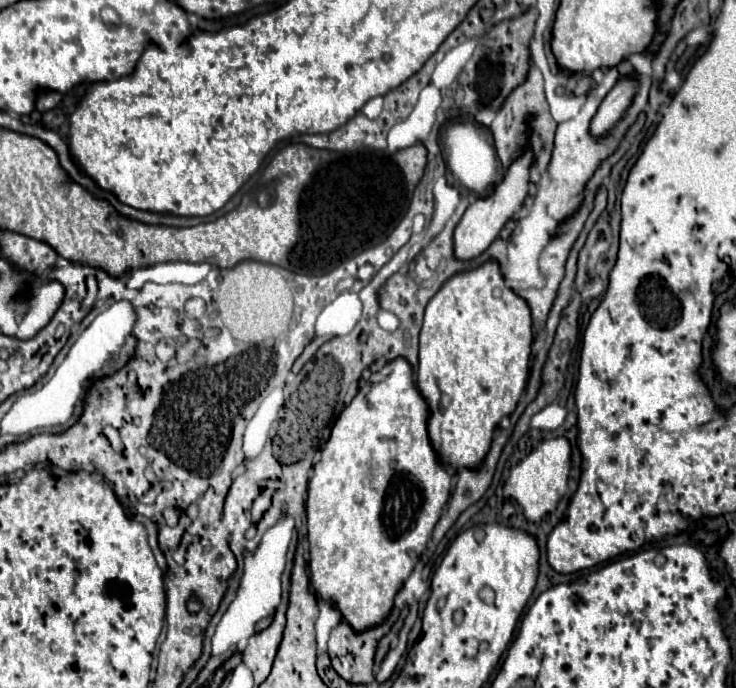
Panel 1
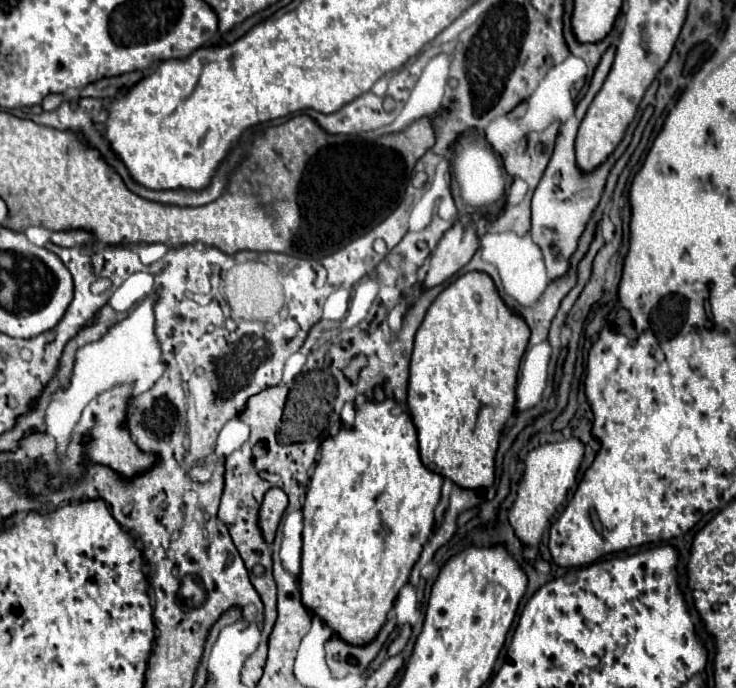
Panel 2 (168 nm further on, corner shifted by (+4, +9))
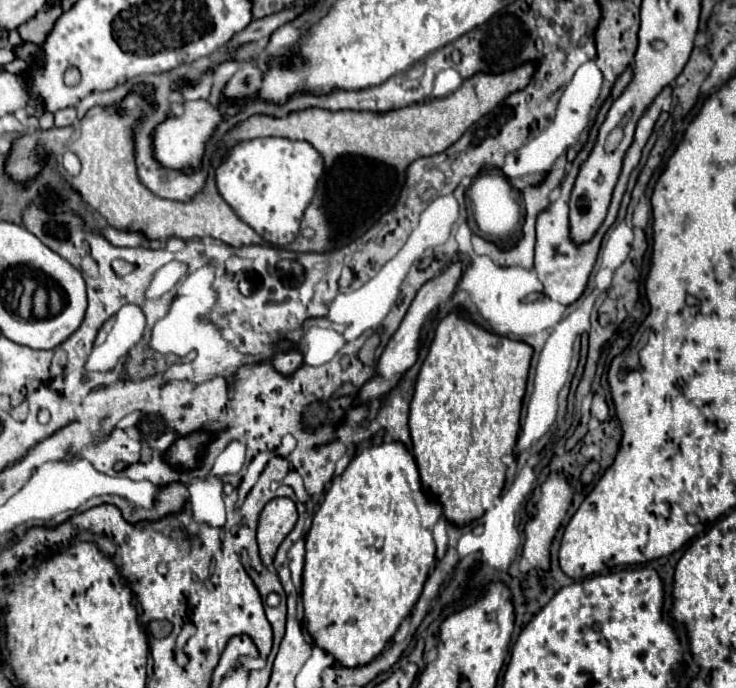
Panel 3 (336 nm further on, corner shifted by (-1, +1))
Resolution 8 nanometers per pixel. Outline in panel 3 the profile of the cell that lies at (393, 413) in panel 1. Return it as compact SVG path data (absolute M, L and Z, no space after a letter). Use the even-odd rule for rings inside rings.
M388 441L388 443L376 445L376 447L368 447L350 461L350 465L346 467L346 471L340 477L334 477L334 481L330 483L330 487L328 487L328 491L326 491L326 495L324 495L324 499L322 499L316 515L314 515L312 527L306 535L306 563L304 563L304 575L302 575L302 605L304 605L306 629L308 629L314 645L318 645L322 651L330 653L340 665L346 665L346 667L368 665L370 661L374 661L374 657L378 657L382 653L382 649L394 637L400 623L410 615L414 603L418 601L418 597L422 593L424 581L428 577L428 569L434 563L434 549L436 547L434 547L434 539L432 539L432 529L434 529L434 525L440 517L442 517L440 505L434 503L422 491L416 461L402 443Z

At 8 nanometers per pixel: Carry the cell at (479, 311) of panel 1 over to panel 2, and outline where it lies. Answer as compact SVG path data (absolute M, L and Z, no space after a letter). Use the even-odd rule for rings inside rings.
M469 271L445 287L425 313L415 335L407 407L419 435L419 453L427 469L449 477L459 487L481 489L493 483L495 451L501 429L515 405L517 371L529 341L529 327L499 297L495 281L483 271Z

